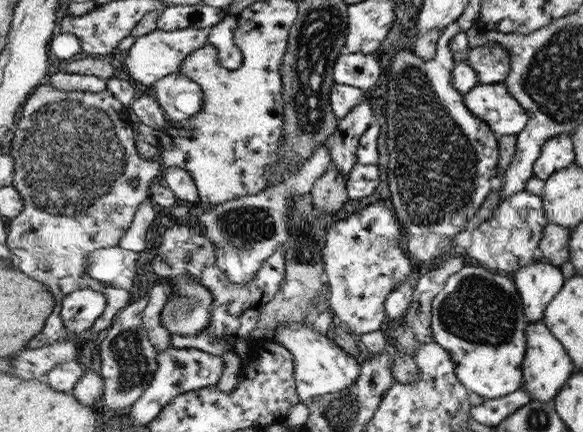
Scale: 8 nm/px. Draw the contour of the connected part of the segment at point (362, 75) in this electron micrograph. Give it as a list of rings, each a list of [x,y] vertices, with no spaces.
[[[346,53],[335,61],[335,84],[360,87],[363,91],[374,87],[380,76],[380,62],[372,53]]]

